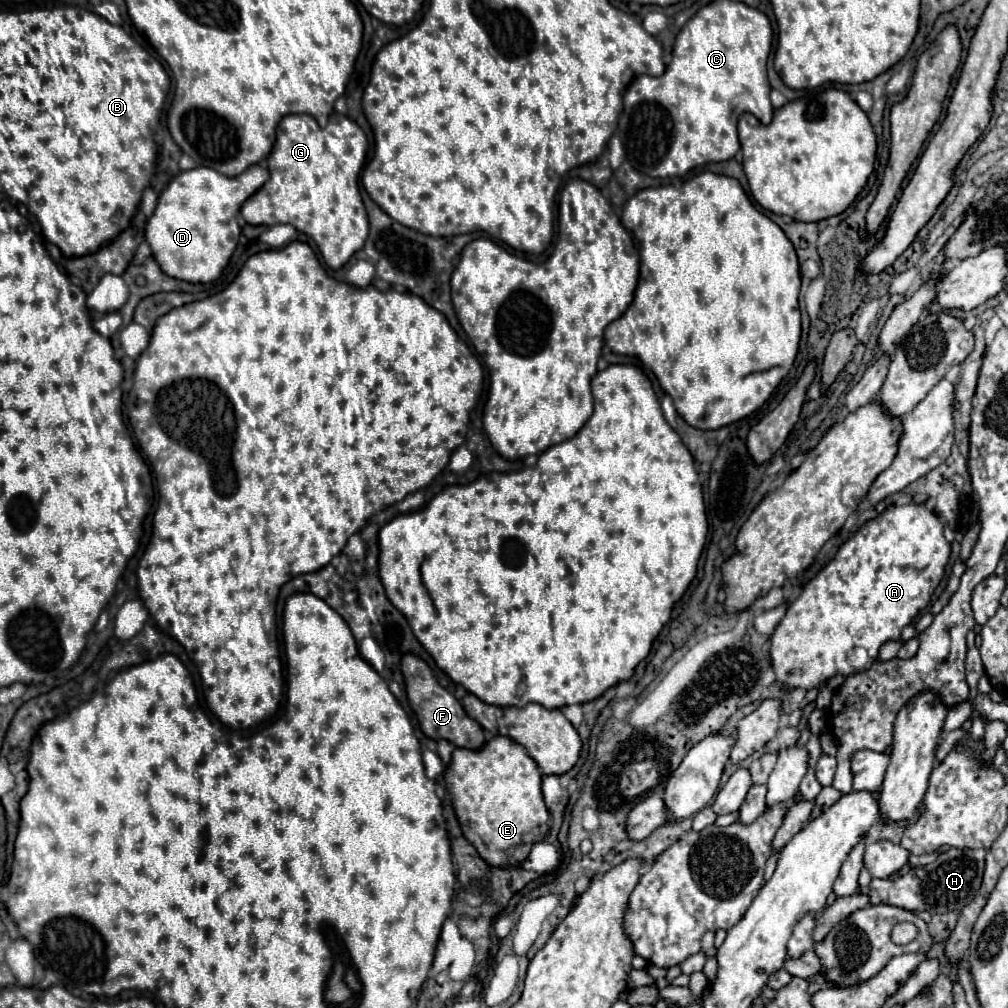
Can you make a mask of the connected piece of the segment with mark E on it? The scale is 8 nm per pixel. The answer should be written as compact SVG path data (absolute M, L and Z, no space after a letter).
M493 737L481 749L455 747L443 779L447 791L451 793L453 809L461 823L463 835L487 863L493 863L495 867L507 867L509 863L517 863L517 867L521 867L529 855L531 845L545 839L545 835L549 833L549 811L543 803L541 793L541 769L513 739Z

